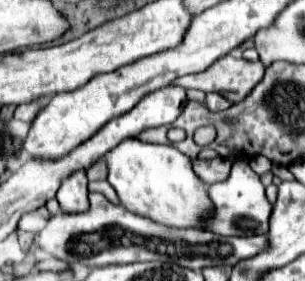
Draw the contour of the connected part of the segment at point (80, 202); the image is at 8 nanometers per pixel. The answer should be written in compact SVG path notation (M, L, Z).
M74 171L70 177L62 179L56 193L60 209L64 213L80 213L88 209L88 179L84 171Z

